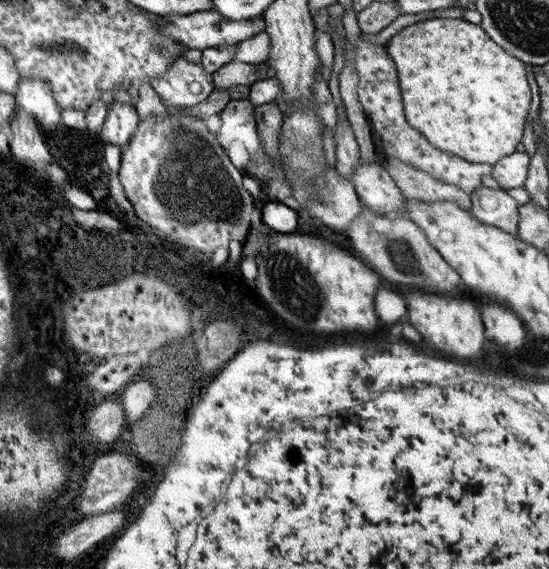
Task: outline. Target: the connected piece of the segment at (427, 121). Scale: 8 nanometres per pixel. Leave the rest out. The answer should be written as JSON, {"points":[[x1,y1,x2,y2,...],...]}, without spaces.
{"points":[[432,18,419,21,410,26,401,29,398,34,394,35,385,44,389,57,392,58,393,64,397,66,397,79,401,92,401,102,403,102,404,116,406,122,418,132,421,132,428,142,444,152,451,152,468,162,474,164,494,164,503,156,508,156,517,152,516,146,520,144,525,128,528,128,527,115,530,112,530,101,532,92,528,85,528,74,526,74,526,64,518,60,515,56,508,54,504,48,498,46,489,36,480,24,469,23,464,18]]}

